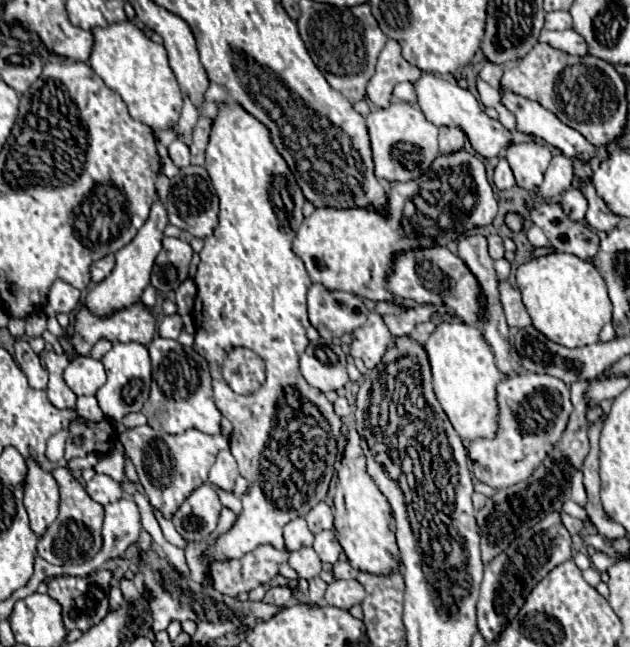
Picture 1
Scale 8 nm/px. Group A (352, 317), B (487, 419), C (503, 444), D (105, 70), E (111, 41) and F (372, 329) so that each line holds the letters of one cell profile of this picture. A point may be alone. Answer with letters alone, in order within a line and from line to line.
A
B
C
D E
F

